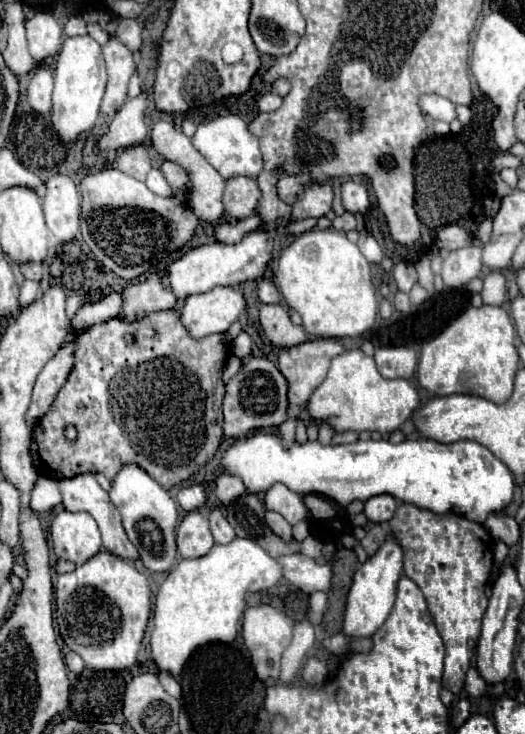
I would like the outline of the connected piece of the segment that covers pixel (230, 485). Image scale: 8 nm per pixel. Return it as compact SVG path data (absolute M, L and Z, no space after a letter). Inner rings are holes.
M219 476L217 478L217 484L215 484L215 494L217 498L227 504L227 502L233 502L235 498L239 498L245 490L245 484L237 478L237 476Z

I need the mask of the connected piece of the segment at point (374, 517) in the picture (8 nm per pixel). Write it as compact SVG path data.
M379 494L365 502L365 516L371 522L387 522L397 510L397 500L391 494Z

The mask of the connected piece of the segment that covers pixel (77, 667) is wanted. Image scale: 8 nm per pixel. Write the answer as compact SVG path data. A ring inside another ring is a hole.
M67 652L67 654L65 654L65 664L67 664L67 668L69 668L71 672L75 672L75 674L81 674L81 670L85 668L81 656L75 654L75 652Z

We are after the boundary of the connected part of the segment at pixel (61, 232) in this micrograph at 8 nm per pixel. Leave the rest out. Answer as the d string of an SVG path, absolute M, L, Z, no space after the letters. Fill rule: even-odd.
M63 174L51 176L45 184L47 196L43 200L43 212L47 228L59 244L71 244L79 232L81 220L81 196L77 184Z

